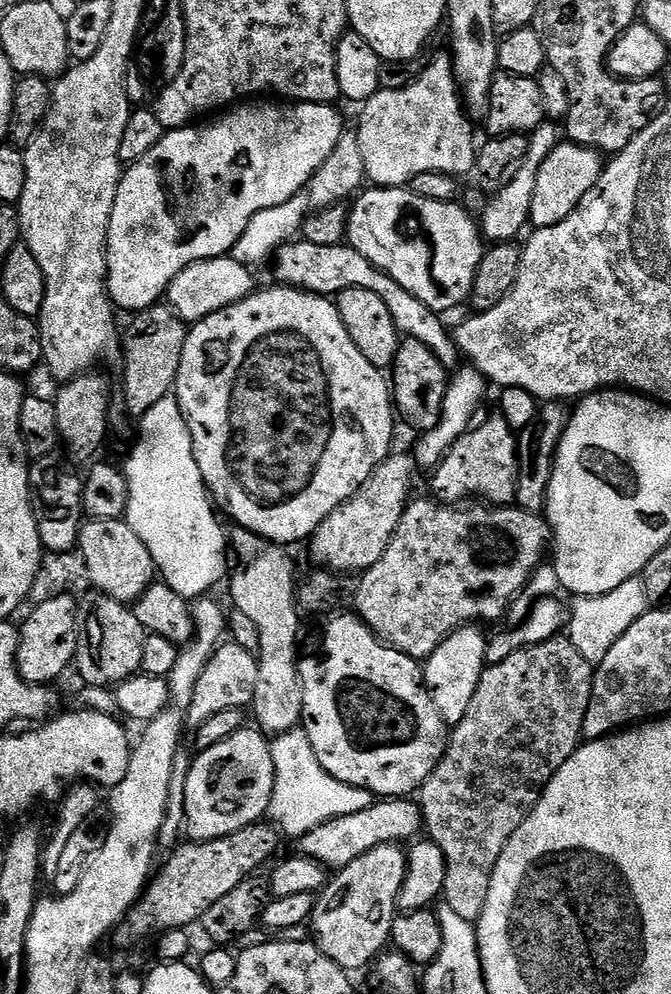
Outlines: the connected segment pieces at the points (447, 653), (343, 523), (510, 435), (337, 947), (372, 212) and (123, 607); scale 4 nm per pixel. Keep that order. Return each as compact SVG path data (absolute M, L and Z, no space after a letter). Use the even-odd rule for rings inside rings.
M461 626L450 633L423 661L424 685L428 687L434 706L438 706L438 714L442 714L444 723L454 726L466 718L466 710L470 706L470 698L474 698L474 690L478 690L478 682L486 667L484 649L486 636L479 632L476 626Z
M397 451L389 454L378 467L366 478L366 482L334 514L322 522L322 526L310 537L312 544L313 565L329 572L341 574L362 574L382 554L402 522L402 514L410 503L408 491L412 488L412 479L418 473L418 465L411 455Z
M493 414L489 420L482 420L473 423L462 434L462 438L450 446L440 465L431 473L431 495L441 504L456 506L473 498L492 506L512 506L517 503L520 490L517 433L499 414Z
M383 844L354 858L354 862L339 869L333 875L336 877L325 883L316 896L310 936L326 958L342 969L353 970L364 968L368 963L369 967L389 947L407 869L405 849L398 844Z
M372 186L361 191L351 205L346 240L430 310L447 314L471 297L474 274L486 251L477 221L459 206L420 197L408 186Z
M88 590L84 597L79 597L76 606L76 633L74 668L80 671L85 685L112 688L140 672L146 633L135 611L121 600L110 598L104 592Z

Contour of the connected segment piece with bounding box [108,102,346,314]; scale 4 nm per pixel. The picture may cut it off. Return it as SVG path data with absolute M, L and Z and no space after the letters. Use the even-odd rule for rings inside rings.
M244 102L244 103L241 103L241 104L240 104L240 105L239 105L239 106L236 106L236 107L233 107L233 108L232 108L232 109L231 109L231 110L228 110L228 111L225 111L225 112L224 112L224 113L223 113L223 114L220 114L220 115L217 115L217 116L216 116L216 117L215 117L215 118L212 118L212 119L216 119L216 118L217 118L217 120L212 120L212 121L210 121L210 122L209 122L209 124L208 124L208 128L196 128L196 127L197 127L197 126L189 126L189 127L186 127L186 128L173 128L173 129L171 129L171 130L168 130L168 131L165 131L165 134L164 134L164 137L163 137L163 138L162 138L162 142L158 142L158 146L154 146L154 150L150 150L150 154L146 154L146 158L142 158L142 159L141 159L141 160L139 160L139 161L138 161L138 162L134 162L134 163L133 163L133 164L130 164L130 165L127 165L127 167L125 167L125 168L124 168L124 169L123 169L123 172L122 172L122 175L121 175L121 177L120 177L120 185L119 185L119 186L118 186L118 194L117 194L117 195L116 195L116 197L115 197L115 198L114 198L114 210L113 210L113 211L112 211L112 213L111 213L111 214L110 214L110 226L109 226L109 227L108 227L108 294L109 294L109 296L111 296L111 298L112 298L112 302L113 302L113 305L115 305L115 307L116 307L116 308L117 308L117 309L120 309L120 310L123 310L123 308L125 308L125 310L126 310L126 311L128 311L128 314L135 314L135 313L137 313L137 312L143 312L143 311L144 311L144 309L145 309L145 308L150 308L150 307L153 307L153 305L155 305L155 304L156 304L156 303L157 303L157 301L159 301L159 300L160 300L160 299L161 299L161 297L163 297L163 296L164 296L164 295L165 295L165 293L167 293L167 290L168 290L168 287L170 287L170 286L171 286L171 285L172 285L172 283L173 283L173 282L174 282L174 278L178 278L178 274L182 274L182 270L186 270L186 266L190 266L190 265L191 265L191 264L196 264L196 263L198 263L198 261L200 261L200 260L213 260L213 259L214 259L214 258L218 258L218 257L219 257L219 256L227 256L227 255L229 255L229 253L231 253L231 251L232 251L232 248L233 248L233 247L234 247L234 245L236 245L236 243L237 243L237 242L238 242L238 238L242 238L242 230L246 230L246 226L250 226L250 218L254 218L254 214L258 214L258 213L259 213L259 212L261 212L261 211L262 211L262 210L266 210L266 209L267 209L267 208L269 208L269 207L270 207L270 206L282 206L282 202L290 202L290 198L294 198L294 194L298 194L298 193L299 193L299 192L303 192L303 191L305 191L305 189L307 189L307 186L308 186L308 183L310 183L310 182L311 182L311 180L312 180L312 179L313 179L313 178L314 178L314 174L315 174L315 173L316 173L316 171L317 171L317 170L318 170L318 166L322 166L322 162L326 162L326 158L330 158L330 153L332 153L332 152L333 152L333 150L334 150L334 146L338 146L338 138L342 138L342 134L343 134L343 133L344 133L344 131L346 131L346 124L344 124L344 120L343 120L343 118L342 118L342 117L340 117L340 116L339 116L339 114L338 114L338 113L336 113L336 112L332 112L332 111L336 111L336 110L334 110L334 108L333 108L333 105L330 105L330 104L302 104L302 103L299 103L299 102L268 102L268 103L272 103L272 104L252 104L252 103L256 103L256 102Z

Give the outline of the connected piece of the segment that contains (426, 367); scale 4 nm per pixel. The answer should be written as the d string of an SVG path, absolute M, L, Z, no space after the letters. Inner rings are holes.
M411 338L401 339L400 349L390 369L390 387L399 419L401 416L416 434L429 432L438 426L449 379L450 372L426 345Z

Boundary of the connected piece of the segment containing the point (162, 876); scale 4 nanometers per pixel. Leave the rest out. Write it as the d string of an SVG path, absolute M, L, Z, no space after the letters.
M257 822L242 826L242 830L234 830L234 834L217 840L181 843L167 853L168 861L164 869L161 872L159 869L149 879L140 899L116 925L110 940L120 948L132 948L151 932L168 932L171 928L199 925L214 902L230 894L234 886L242 886L242 882L253 879L263 864L271 865L277 859L280 840L281 833L271 823Z

